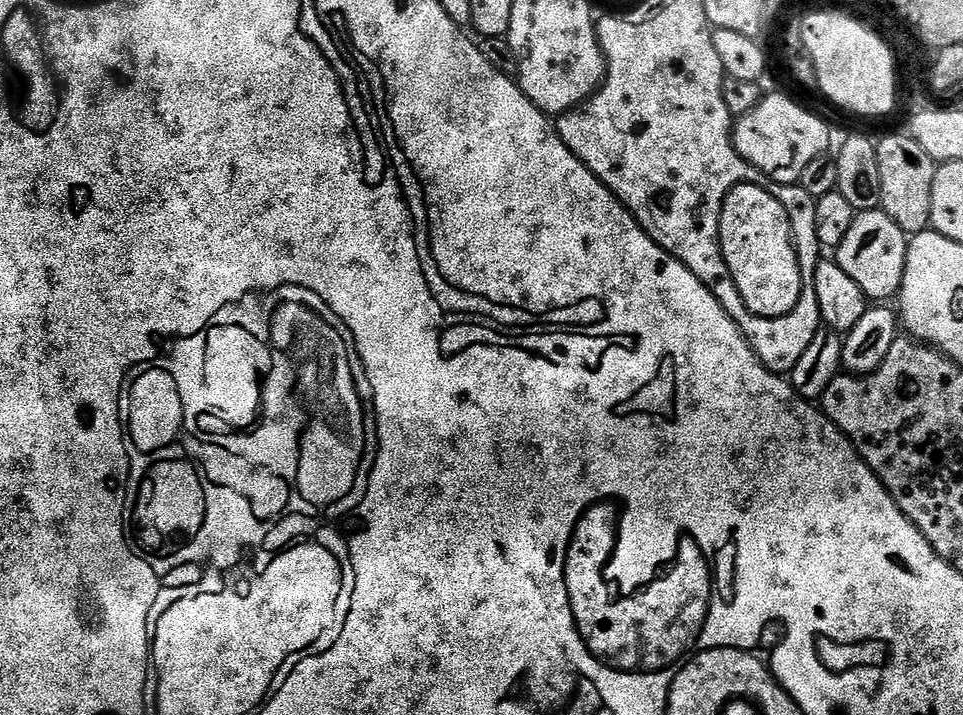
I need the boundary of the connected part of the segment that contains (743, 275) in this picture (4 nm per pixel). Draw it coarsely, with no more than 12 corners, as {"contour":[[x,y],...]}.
{"contour":[[758,184],[724,199],[720,252],[748,312],[801,300],[787,205]]}

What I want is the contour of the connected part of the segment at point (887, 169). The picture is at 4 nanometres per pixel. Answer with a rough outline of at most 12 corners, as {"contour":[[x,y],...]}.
{"contour":[[911,135],[876,144],[880,208],[929,231],[937,163]]}

